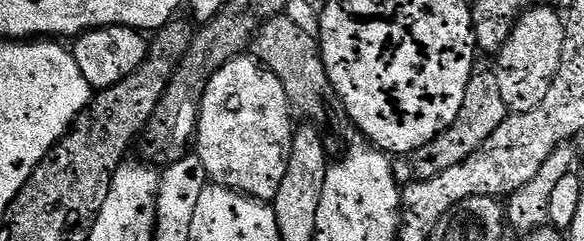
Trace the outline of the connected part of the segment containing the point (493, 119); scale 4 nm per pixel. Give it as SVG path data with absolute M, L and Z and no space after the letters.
M477 65L471 71L469 85L465 85L465 101L461 101L461 113L457 113L453 125L446 127L433 141L421 145L421 149L411 152L409 162L414 178L437 177L437 173L445 173L445 169L449 169L453 165L461 165L465 161L465 157L469 157L478 147L485 145L485 141L489 141L489 133L493 133L493 129L497 129L497 125L501 125L501 121L505 121L508 114L505 101L501 97L501 89L497 89L497 77L494 70L490 66Z

